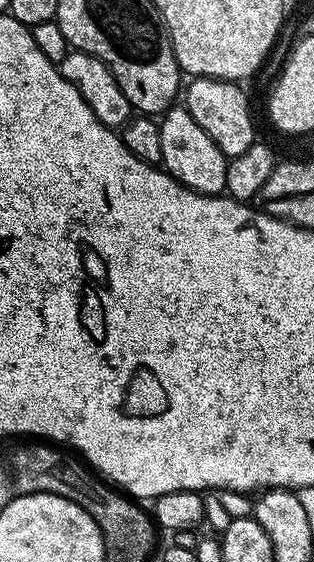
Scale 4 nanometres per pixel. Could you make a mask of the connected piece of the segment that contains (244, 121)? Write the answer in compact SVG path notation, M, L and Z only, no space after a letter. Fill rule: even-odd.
M194 77L187 82L182 93L183 108L194 115L194 123L198 123L198 127L202 127L202 131L206 131L206 135L210 135L214 143L218 143L224 156L229 159L242 155L246 147L257 144L258 141L256 125L252 122L252 105L244 94L244 88L243 84L234 81Z

